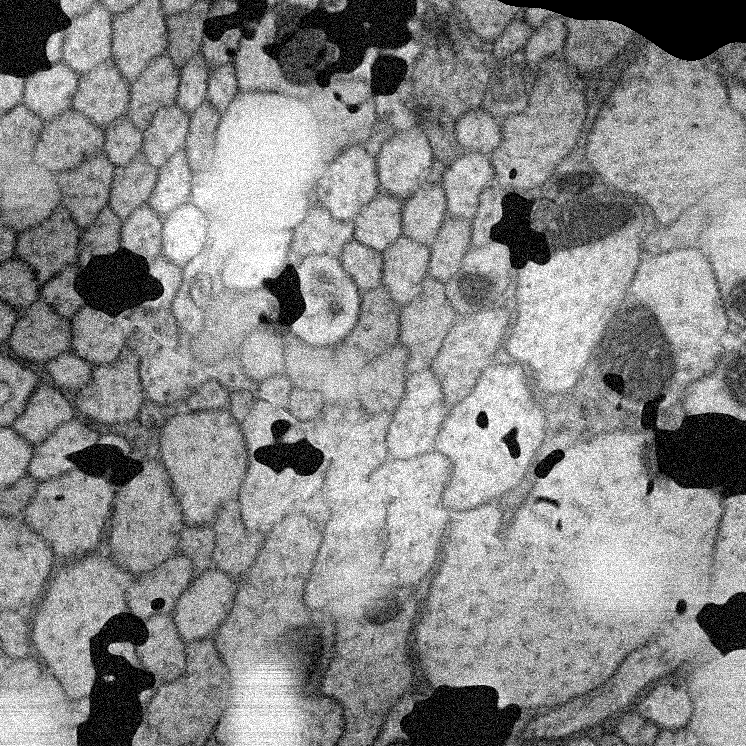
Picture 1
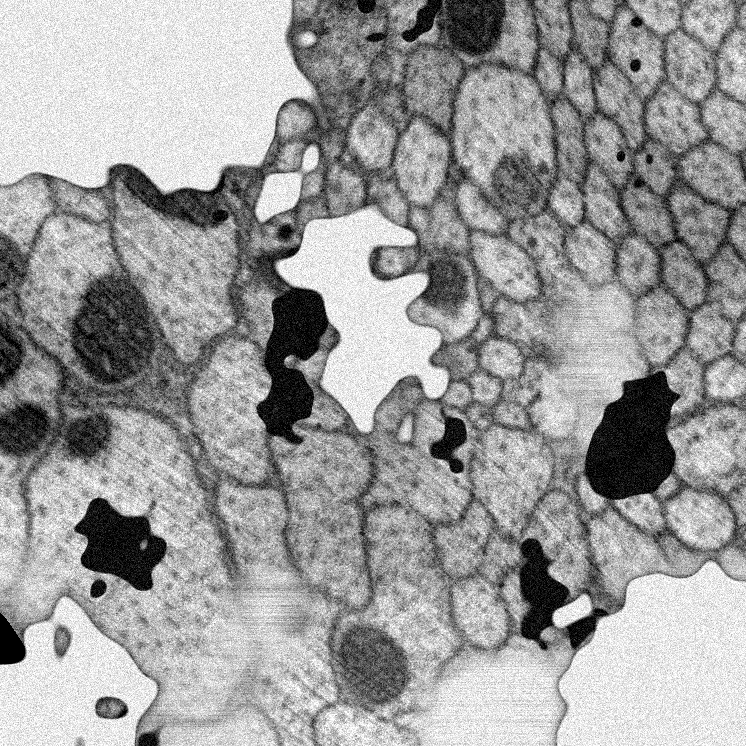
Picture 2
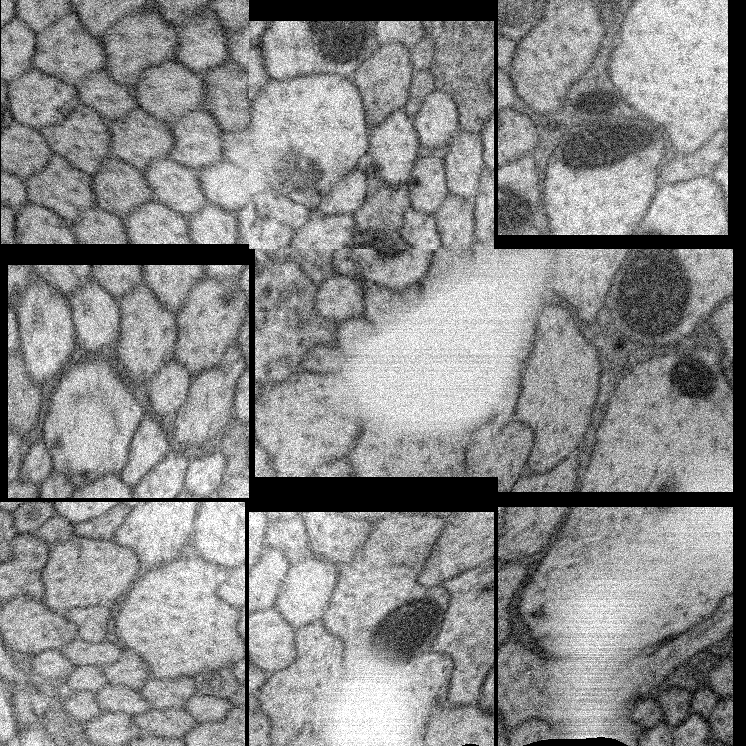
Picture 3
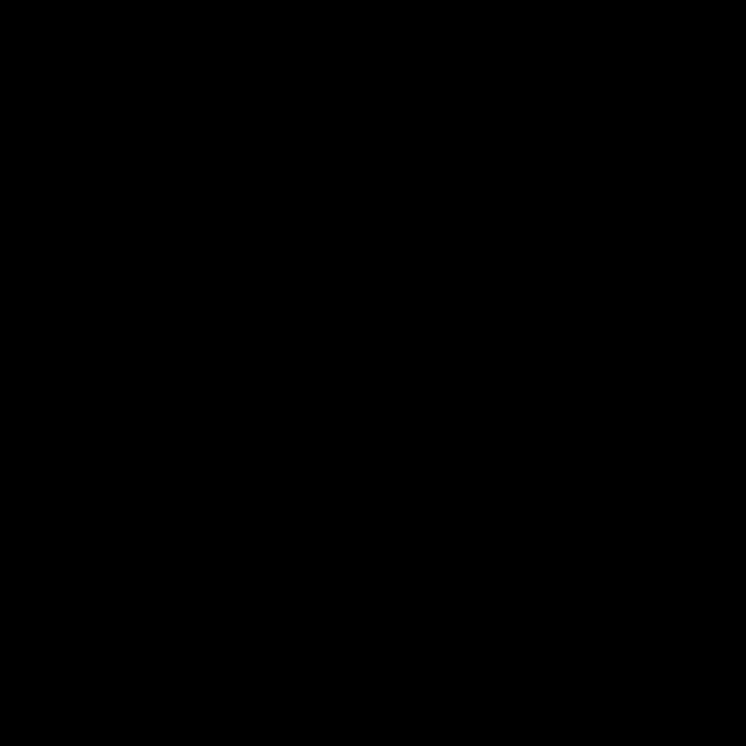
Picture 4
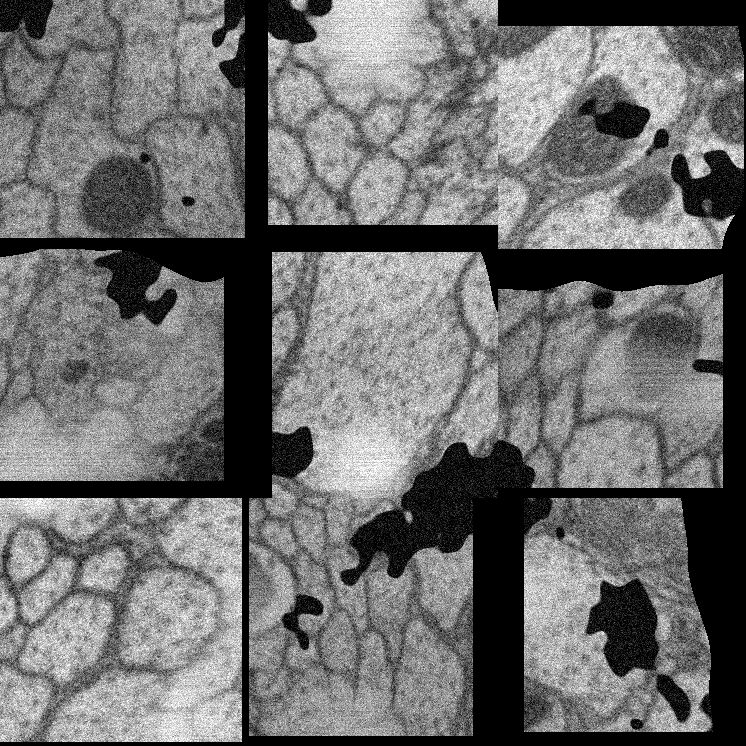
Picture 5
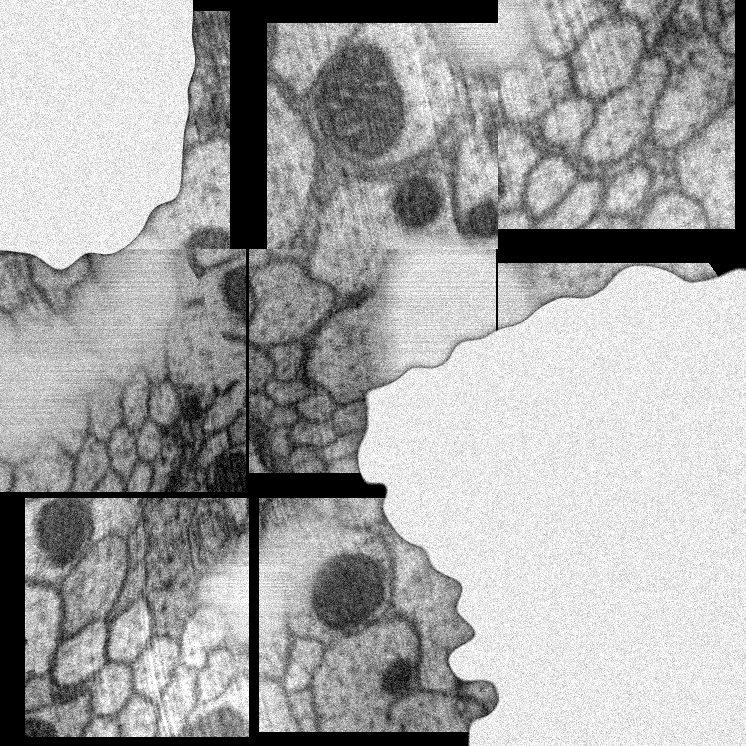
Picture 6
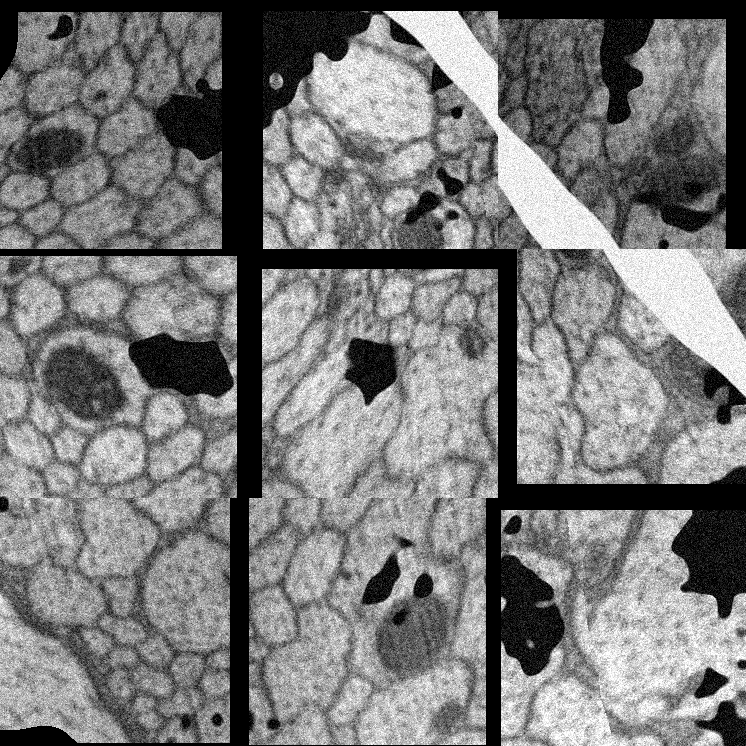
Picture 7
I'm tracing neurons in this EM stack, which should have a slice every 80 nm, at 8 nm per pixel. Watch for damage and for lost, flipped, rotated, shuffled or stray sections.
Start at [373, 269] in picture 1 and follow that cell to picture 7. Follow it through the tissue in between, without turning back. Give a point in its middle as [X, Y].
[472, 197]

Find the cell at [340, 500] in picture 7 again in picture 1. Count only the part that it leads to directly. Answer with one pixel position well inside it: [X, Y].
[234, 550]

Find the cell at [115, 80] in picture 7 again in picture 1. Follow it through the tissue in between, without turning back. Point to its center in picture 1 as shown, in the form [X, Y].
[51, 91]

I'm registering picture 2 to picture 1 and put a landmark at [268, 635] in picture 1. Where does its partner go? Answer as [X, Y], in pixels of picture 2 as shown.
[406, 643]

